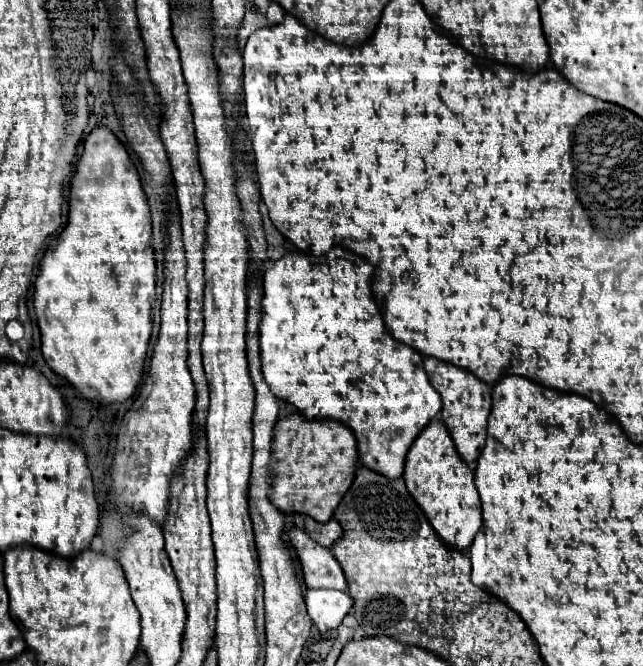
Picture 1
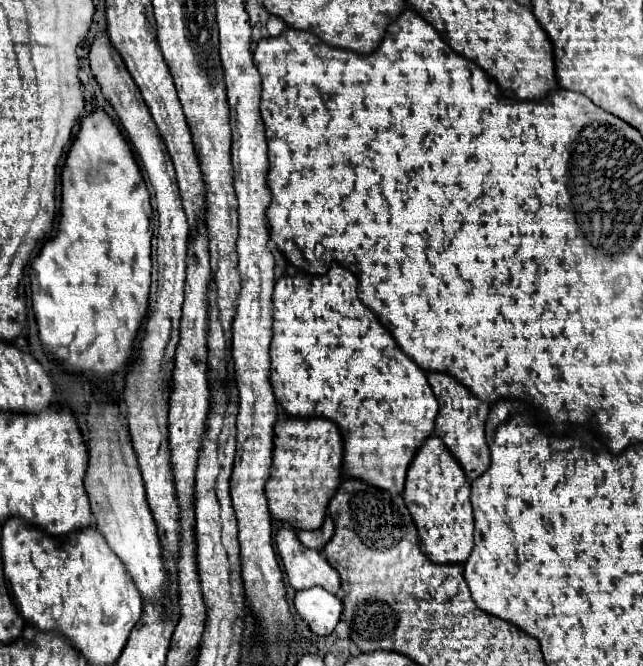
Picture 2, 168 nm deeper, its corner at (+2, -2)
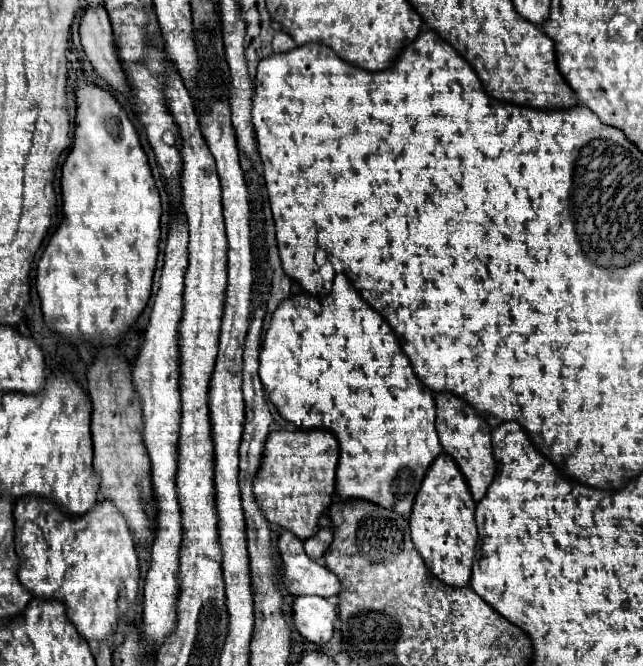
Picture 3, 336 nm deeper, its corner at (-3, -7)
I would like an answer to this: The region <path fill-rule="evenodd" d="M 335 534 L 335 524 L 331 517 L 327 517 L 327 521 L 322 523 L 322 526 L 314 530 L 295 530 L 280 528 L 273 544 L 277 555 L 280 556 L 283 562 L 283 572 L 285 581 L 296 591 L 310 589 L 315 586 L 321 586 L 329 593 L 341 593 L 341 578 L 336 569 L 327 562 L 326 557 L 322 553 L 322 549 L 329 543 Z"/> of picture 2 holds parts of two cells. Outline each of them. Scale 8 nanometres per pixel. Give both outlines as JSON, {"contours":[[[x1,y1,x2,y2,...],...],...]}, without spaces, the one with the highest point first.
{"contours":[[[331,517,322,526,314,530,298,530,297,538,302,546,322,552,322,549,329,543,335,534,335,524]],[[280,528,273,544,283,562,285,581,296,591,321,586,329,593,341,593,341,578,320,551,302,546,297,530]]]}

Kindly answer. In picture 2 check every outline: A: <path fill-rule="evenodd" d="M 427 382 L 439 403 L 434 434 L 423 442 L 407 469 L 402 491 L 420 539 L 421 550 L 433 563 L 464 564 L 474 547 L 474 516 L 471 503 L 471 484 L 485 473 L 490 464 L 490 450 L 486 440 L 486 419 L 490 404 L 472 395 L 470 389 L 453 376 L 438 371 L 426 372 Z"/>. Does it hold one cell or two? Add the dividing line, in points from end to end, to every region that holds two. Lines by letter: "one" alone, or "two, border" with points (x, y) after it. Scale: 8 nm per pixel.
A: two, border (434, 435), (441, 440), (460, 465), (469, 482)

